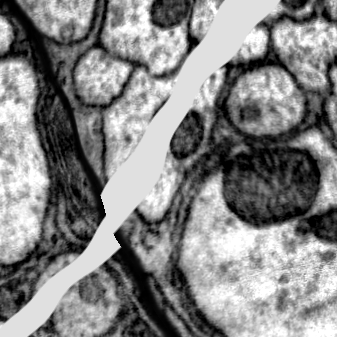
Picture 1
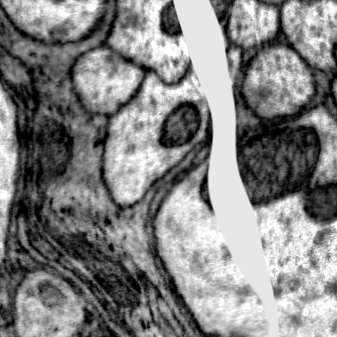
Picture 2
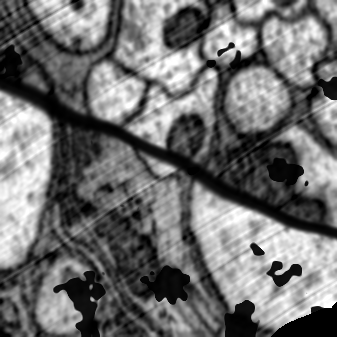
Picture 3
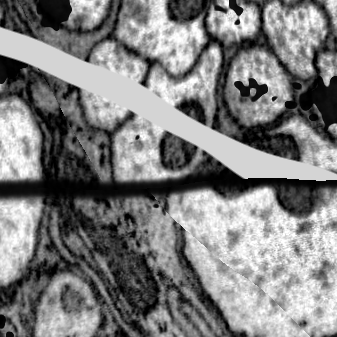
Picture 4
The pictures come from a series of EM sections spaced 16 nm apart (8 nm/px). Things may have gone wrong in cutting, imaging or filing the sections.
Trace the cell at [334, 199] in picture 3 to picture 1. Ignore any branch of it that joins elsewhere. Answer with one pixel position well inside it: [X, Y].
[310, 297]

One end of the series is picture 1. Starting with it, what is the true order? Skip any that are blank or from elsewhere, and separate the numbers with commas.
1, 2, 4, 3

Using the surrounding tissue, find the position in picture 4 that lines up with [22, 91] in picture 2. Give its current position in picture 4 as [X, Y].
[49, 120]

